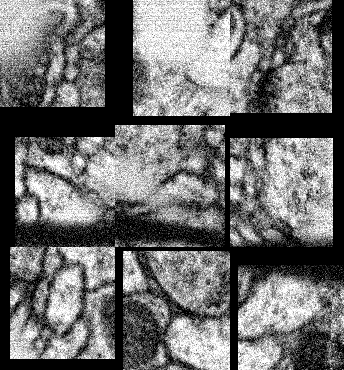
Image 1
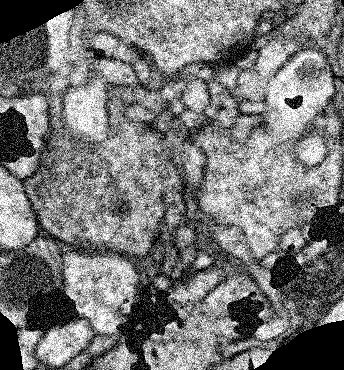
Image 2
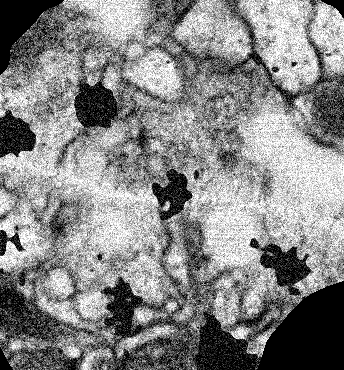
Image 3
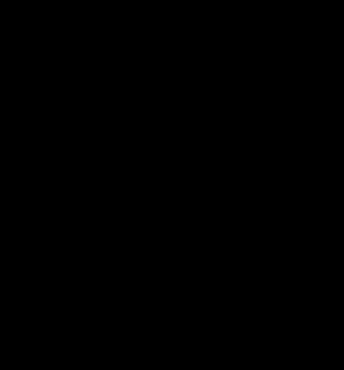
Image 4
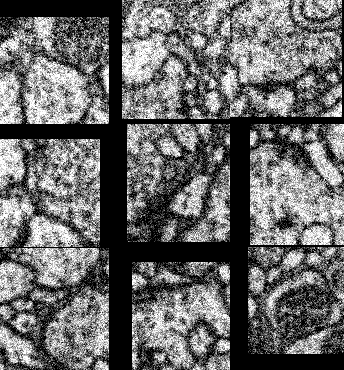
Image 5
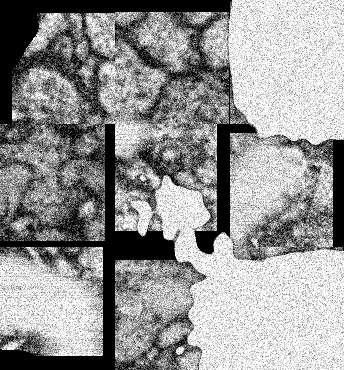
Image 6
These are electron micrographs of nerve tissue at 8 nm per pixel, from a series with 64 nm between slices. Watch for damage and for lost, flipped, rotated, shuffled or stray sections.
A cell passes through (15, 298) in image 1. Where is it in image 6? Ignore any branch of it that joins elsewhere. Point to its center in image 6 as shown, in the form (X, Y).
(64, 48)

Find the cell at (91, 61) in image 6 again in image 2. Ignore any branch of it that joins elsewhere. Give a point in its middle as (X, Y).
(100, 344)

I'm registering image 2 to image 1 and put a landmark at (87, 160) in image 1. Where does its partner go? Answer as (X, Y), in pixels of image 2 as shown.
(268, 255)

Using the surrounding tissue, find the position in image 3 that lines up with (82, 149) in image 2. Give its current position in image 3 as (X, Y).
(197, 92)

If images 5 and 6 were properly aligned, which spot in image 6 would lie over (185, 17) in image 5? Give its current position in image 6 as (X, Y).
(323, 217)

